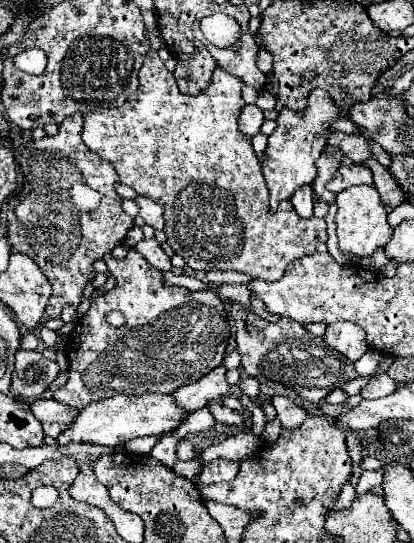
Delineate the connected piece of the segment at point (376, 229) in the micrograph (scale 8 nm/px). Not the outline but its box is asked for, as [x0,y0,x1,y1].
[337,185,393,257]

